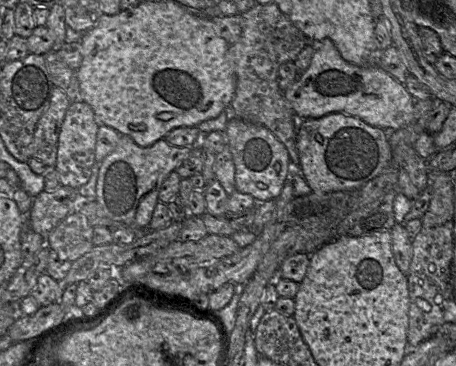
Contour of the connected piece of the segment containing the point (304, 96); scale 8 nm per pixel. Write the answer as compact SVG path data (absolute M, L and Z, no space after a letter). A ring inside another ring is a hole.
M330 39L313 43L315 53L311 64L295 82L283 92L294 113L305 119L317 119L331 113L343 113L361 119L380 129L398 130L405 127L413 118L415 99L404 84L398 82L378 65L360 67L346 62Z

